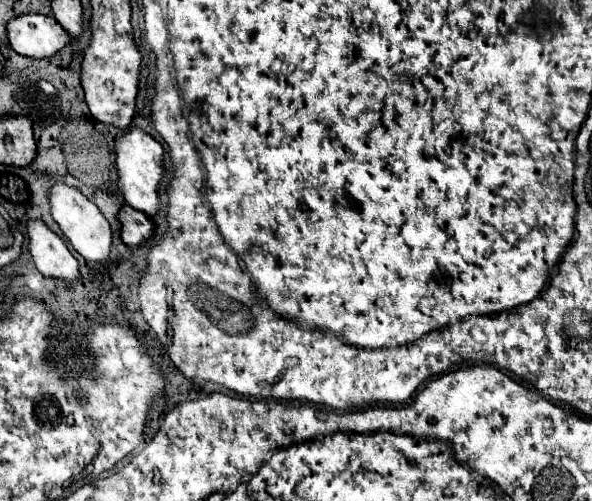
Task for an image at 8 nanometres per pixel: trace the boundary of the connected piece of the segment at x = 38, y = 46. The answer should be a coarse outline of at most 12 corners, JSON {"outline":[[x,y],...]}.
{"outline":[[14,16],[10,46],[30,58],[50,58],[70,42],[52,16]]}

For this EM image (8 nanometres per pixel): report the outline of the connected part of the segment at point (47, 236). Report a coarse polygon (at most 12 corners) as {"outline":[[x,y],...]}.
{"outline":[[28,220],[32,260],[44,276],[74,282],[78,262],[42,220]]}

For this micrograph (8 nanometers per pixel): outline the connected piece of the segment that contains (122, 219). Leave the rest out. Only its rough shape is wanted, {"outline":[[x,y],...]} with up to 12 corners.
{"outline":[[124,204],[116,218],[120,238],[140,246],[154,232],[148,216]]}

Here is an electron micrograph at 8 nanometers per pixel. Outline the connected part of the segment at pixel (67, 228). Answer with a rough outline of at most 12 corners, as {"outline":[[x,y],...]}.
{"outline":[[50,186],[50,214],[74,250],[106,260],[108,220],[78,188]]}

